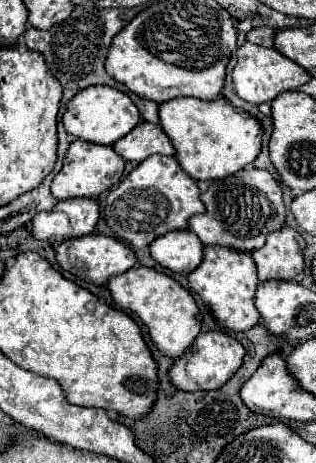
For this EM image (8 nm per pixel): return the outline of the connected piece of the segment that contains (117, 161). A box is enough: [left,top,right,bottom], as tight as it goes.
[51,140,125,200]

